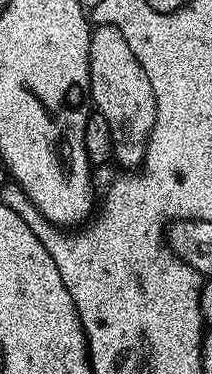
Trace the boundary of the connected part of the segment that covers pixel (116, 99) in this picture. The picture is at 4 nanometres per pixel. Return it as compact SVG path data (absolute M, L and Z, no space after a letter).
M97 25L93 29L88 71L88 96L95 104L95 111L103 116L110 127L113 159L126 170L139 167L144 161L149 132L156 123L157 104L146 70L134 56L119 28Z

